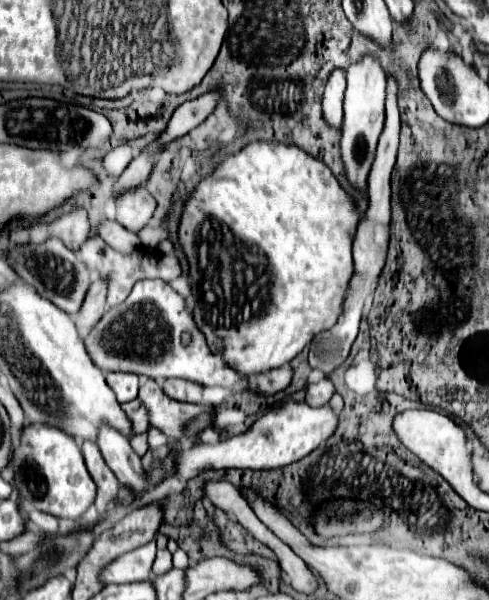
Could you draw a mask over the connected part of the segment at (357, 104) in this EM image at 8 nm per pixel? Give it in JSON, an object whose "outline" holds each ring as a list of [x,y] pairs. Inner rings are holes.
{"outline":[[[364,55],[358,63],[348,67],[348,87],[344,99],[344,121],[342,121],[342,161],[348,173],[348,181],[356,189],[366,189],[366,179],[374,161],[376,143],[384,125],[384,95],[386,95],[386,73],[380,61],[372,55]]]}

